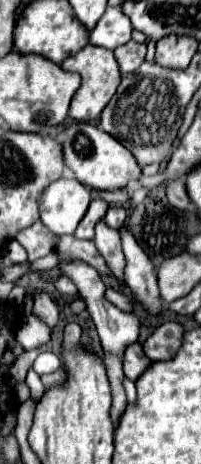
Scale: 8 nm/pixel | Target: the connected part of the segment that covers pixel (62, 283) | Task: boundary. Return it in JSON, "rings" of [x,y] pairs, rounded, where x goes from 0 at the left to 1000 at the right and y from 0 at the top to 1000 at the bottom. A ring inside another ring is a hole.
{"rings":[[[299,595],[299,599],[269,608],[269,616],[279,616],[279,625],[289,625],[299,634],[338,634],[338,638],[368,638],[368,634],[378,634],[378,612],[368,612],[338,595]]]}

